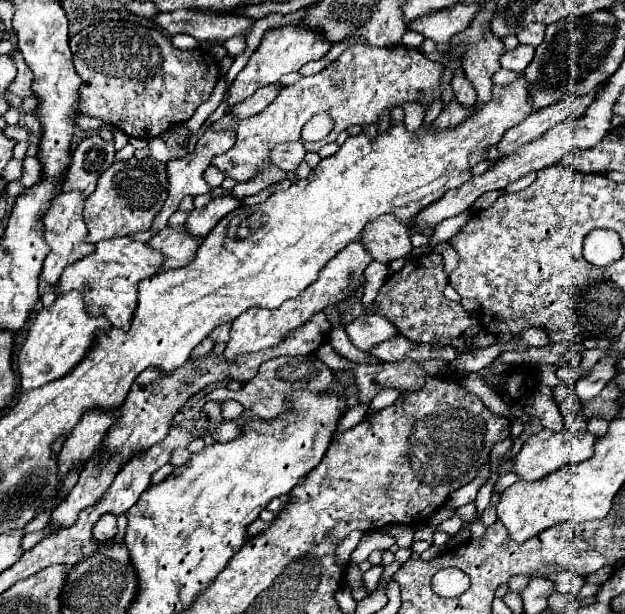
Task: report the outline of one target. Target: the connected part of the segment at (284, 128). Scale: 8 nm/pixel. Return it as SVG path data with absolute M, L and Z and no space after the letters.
M367 43L349 45L339 59L327 65L323 71L311 77L301 77L297 83L287 85L279 91L277 99L259 113L259 117L251 117L251 121L243 121L239 125L239 137L235 145L215 157L211 165L215 165L225 177L235 181L247 181L257 171L271 165L269 151L271 147L285 141L301 141L303 125L317 113L329 113L335 121L333 131L319 143L305 143L307 151L317 153L323 145L337 139L337 135L351 125L375 123L385 109L401 107L405 101L419 101L423 105L441 97L439 79L443 73L443 65L427 59L419 49L411 49L405 45L391 47L373 47Z

